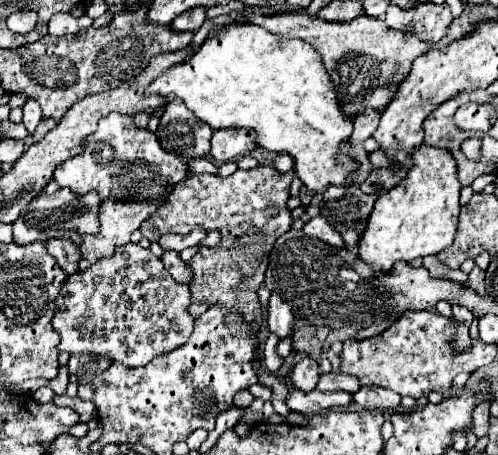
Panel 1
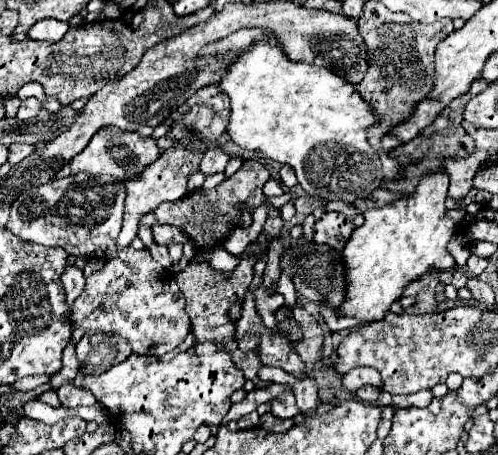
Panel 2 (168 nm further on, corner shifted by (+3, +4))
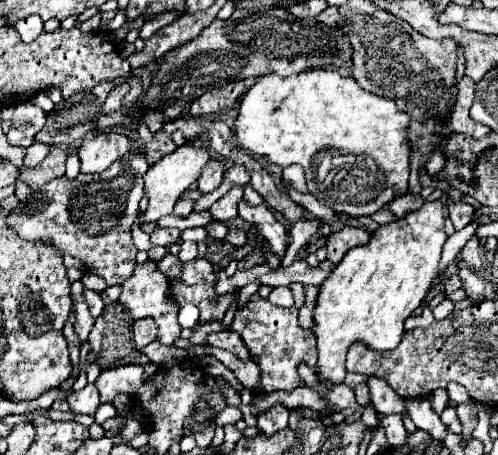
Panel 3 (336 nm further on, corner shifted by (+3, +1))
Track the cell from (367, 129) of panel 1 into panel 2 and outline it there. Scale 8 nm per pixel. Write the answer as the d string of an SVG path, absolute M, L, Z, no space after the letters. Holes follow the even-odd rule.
M367 2L365 4L365 10L363 10L363 16L359 18L359 22L357 22L357 26L359 26L359 32L363 34L363 40L367 42L367 52L371 54L371 66L369 66L369 70L367 70L367 74L365 74L365 78L363 78L363 82L359 84L359 94L361 94L361 98L369 104L369 106L373 106L373 112L375 114L379 114L379 124L373 124L369 130L367 130L367 140L369 140L369 144L375 148L375 152L379 154L379 158L381 158L381 154L383 154L383 148L381 148L381 138L395 126L395 124L401 124L405 118L407 118L407 114L411 114L411 108L421 100L421 98L425 98L427 96L427 92L431 90L431 86L433 86L433 52L435 52L435 46L447 36L447 34L451 34L451 30L453 30L453 20L451 18L441 18L441 20L437 20L437 22L433 22L433 24L421 24L421 22L409 22L409 18L403 18L401 14L397 14L397 12L391 12L391 10L387 10L383 4L379 4L379 2Z

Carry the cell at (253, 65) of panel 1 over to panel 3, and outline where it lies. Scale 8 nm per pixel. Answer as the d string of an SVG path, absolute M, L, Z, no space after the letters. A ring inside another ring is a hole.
M311 69L291 77L279 77L275 73L259 77L241 101L235 129L239 145L251 151L251 155L261 155L281 167L301 165L305 169L309 193L317 197L317 201L359 217L373 215L395 197L407 193L411 157L411 141L407 135L409 121L411 117L399 111L395 101L361 89L353 77L333 69Z

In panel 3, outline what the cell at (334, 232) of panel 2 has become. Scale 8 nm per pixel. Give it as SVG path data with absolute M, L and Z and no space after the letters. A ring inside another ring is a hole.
M343 227L337 233L331 233L327 239L327 259L331 263L339 263L349 249L359 247L359 245L367 245L369 243L369 233L363 229L355 229L355 227Z

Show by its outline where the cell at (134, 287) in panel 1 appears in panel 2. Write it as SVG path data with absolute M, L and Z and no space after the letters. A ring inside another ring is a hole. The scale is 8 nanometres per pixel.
M131 246L123 248L119 256L107 260L99 272L93 272L85 280L85 288L81 296L75 298L67 318L71 326L83 334L97 330L115 334L131 344L133 354L157 358L181 346L191 332L185 314L185 296L177 286L175 274L159 266L149 250L135 250Z

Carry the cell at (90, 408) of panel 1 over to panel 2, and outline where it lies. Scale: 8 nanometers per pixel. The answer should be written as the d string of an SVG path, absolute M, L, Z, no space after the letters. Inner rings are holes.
M67 384L63 388L57 390L59 400L65 408L79 408L79 406L93 406L95 404L95 396L87 394L87 390L77 388L73 384Z

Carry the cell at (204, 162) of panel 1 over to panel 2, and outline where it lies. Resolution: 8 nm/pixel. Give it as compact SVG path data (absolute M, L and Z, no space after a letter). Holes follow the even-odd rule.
M169 148L161 154L159 160L151 164L139 178L125 182L125 214L123 214L123 226L117 236L117 250L123 250L129 246L129 242L137 236L137 224L139 218L147 212L153 212L161 202L165 200L177 200L187 194L187 180L191 174L199 172L199 162L203 158L201 150L187 150L187 148Z

